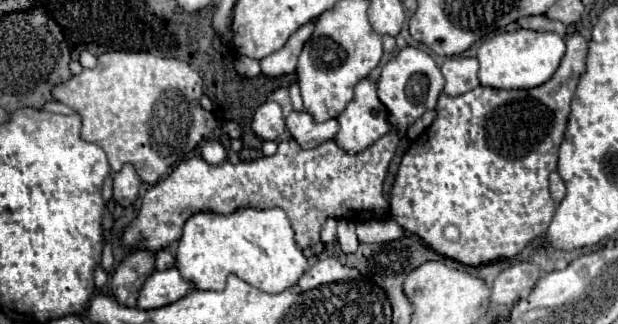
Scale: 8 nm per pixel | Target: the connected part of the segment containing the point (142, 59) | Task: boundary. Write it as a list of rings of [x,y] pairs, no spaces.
[[[110,51],[110,53],[102,53],[102,55],[98,55],[98,63],[96,63],[94,69],[84,69],[80,75],[72,75],[68,81],[56,85],[56,87],[52,89],[52,97],[54,97],[56,101],[60,101],[60,103],[72,107],[76,113],[82,115],[82,139],[84,139],[84,141],[90,141],[90,143],[96,143],[96,145],[100,145],[100,147],[106,151],[108,163],[110,163],[112,171],[120,171],[122,165],[130,163],[130,165],[134,165],[138,177],[140,177],[144,183],[148,183],[148,185],[154,185],[162,175],[166,175],[166,171],[168,171],[172,165],[176,165],[178,161],[182,161],[182,159],[186,157],[186,153],[190,153],[192,149],[198,147],[200,141],[208,139],[208,137],[212,135],[212,131],[216,129],[216,125],[218,125],[216,119],[212,117],[212,113],[204,111],[204,109],[200,107],[202,77],[198,75],[198,71],[194,71],[186,61],[180,61],[180,59],[174,59],[174,57],[158,57],[158,55],[152,55],[152,53],[148,53],[148,51]]]

